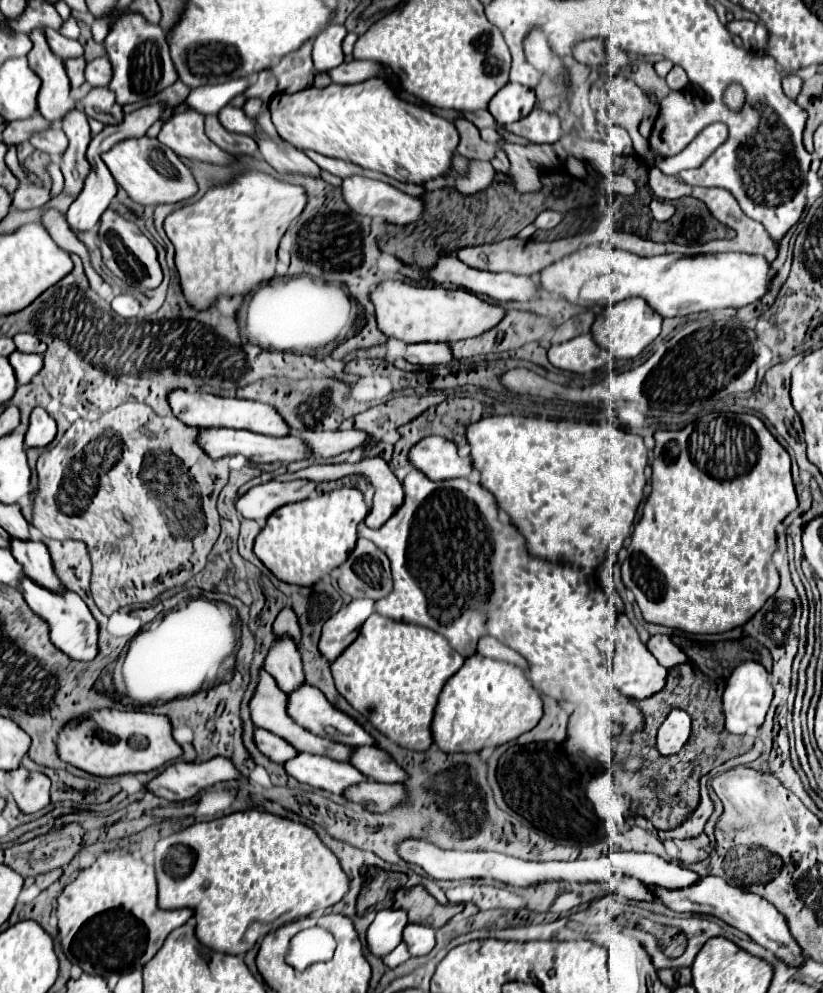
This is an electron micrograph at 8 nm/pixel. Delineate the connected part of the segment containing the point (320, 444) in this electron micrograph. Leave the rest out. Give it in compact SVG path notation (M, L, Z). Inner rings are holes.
M350 429L350 431L298 431L310 447L314 457L334 457L344 451L352 451L358 447L372 447L372 441L364 431Z

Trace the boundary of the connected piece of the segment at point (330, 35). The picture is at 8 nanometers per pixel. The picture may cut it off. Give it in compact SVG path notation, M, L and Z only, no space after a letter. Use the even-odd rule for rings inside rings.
M328 25L328 29L324 29L322 35L316 37L312 59L314 59L314 69L318 73L330 71L344 61L344 55L342 55L344 37L346 37L344 25Z

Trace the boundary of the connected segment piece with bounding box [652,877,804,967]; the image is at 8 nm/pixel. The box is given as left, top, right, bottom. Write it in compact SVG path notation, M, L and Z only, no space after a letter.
M702 877L696 885L692 885L688 889L668 891L668 889L662 889L662 887L652 887L652 891L656 891L656 899L660 903L664 903L666 907L670 907L672 911L678 911L678 913L682 913L682 911L704 913L704 915L718 917L718 919L726 921L728 925L732 925L732 927L740 929L742 933L746 933L752 941L756 941L764 949L772 951L788 967L804 965L804 953L802 953L800 945L796 943L796 939L790 935L786 917L782 913L778 913L778 909L772 903L768 903L766 899L762 899L760 895L746 893L738 887L732 887L720 877Z

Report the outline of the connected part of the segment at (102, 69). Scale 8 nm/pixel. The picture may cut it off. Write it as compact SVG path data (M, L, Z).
M98 57L86 65L86 81L92 87L106 87L112 79L112 65L108 57Z

